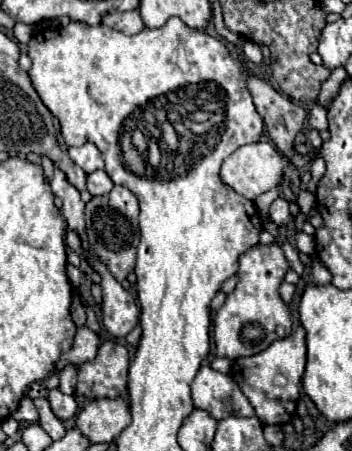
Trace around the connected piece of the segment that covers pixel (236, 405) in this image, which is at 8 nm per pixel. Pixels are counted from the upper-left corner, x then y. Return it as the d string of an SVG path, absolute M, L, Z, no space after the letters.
M204 361L196 379L192 381L192 401L194 407L208 411L218 421L230 415L254 415L250 401L244 397L232 375L214 371L208 361Z

